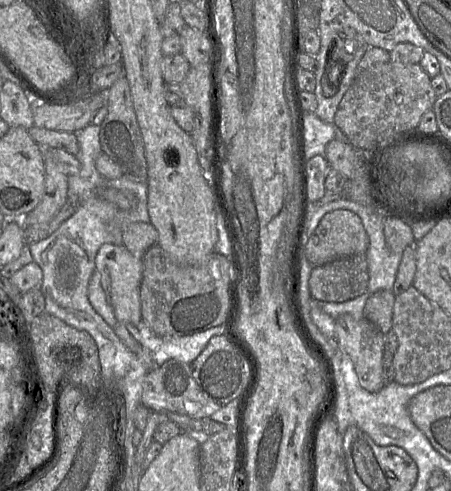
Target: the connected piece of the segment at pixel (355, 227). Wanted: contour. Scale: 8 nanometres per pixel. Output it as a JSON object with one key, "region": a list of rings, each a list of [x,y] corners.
{"region":[[[346,209],[326,213],[303,246],[303,255],[312,266],[365,254],[368,235],[361,219]]]}

